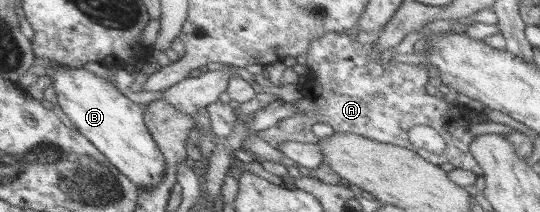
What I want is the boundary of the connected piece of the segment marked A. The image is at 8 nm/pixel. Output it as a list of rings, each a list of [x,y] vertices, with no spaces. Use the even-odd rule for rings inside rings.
[[[344,30],[342,32],[322,34],[320,38],[310,40],[308,47],[304,64],[309,75],[306,76],[304,82],[298,84],[298,90],[302,92],[302,96],[292,102],[292,105],[296,108],[294,114],[279,120],[267,129],[254,132],[258,138],[261,138],[274,148],[278,148],[278,145],[284,142],[313,140],[310,131],[312,124],[323,122],[331,126],[333,132],[336,133],[355,134],[359,137],[369,138],[374,142],[391,144],[414,151],[419,157],[422,157],[422,160],[426,160],[426,162],[430,162],[433,165],[440,165],[446,162],[446,164],[452,164],[454,169],[468,170],[468,172],[476,175],[482,174],[482,170],[480,170],[474,158],[470,156],[470,150],[468,150],[470,141],[474,139],[474,135],[469,133],[468,128],[470,123],[474,123],[475,113],[460,104],[448,104],[442,97],[434,98],[434,96],[426,94],[424,87],[429,79],[430,66],[428,64],[411,64],[404,58],[395,57],[385,67],[381,67],[378,64],[380,55],[371,52],[372,44],[364,42],[359,44],[355,40],[355,36],[347,35]],[[414,125],[432,127],[442,136],[442,140],[447,145],[446,153],[443,157],[410,144],[407,139],[407,132]]]

